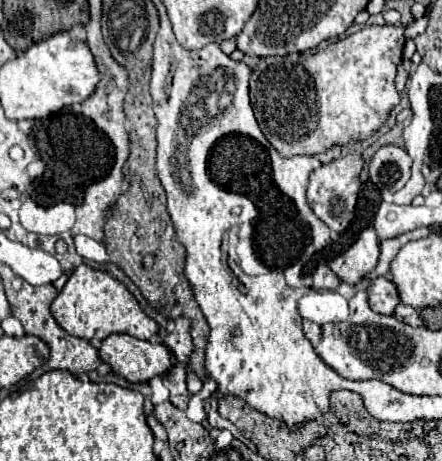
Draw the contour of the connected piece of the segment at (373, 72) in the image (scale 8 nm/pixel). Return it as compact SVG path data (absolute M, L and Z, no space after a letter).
M407 24L391 26L365 26L363 30L339 38L317 52L297 52L287 56L261 58L253 68L249 88L251 106L257 124L271 146L285 158L291 156L315 156L327 152L333 146L349 146L357 140L371 138L389 118L391 110L399 104L399 92L395 90L395 72L401 62Z

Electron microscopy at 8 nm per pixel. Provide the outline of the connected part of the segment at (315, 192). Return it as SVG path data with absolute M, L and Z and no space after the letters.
M347 154L327 166L321 166L309 176L309 190L307 190L309 206L337 234L343 232L349 226L349 222L355 218L355 204L361 188L361 182L359 182L361 164L363 162L359 154Z

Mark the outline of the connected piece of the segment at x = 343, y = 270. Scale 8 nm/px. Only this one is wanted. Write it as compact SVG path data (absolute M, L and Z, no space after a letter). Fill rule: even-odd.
M367 228L355 244L339 254L329 268L335 272L335 276L347 284L357 284L363 280L365 274L373 272L379 260L379 240L373 228Z

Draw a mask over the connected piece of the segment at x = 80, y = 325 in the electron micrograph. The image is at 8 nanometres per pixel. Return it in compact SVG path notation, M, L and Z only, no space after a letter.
M87 264L75 268L75 272L69 276L67 284L51 304L51 314L65 332L85 340L105 340L115 332L149 340L159 332L159 324L143 312L143 308L125 284L121 284L103 270L93 270Z

